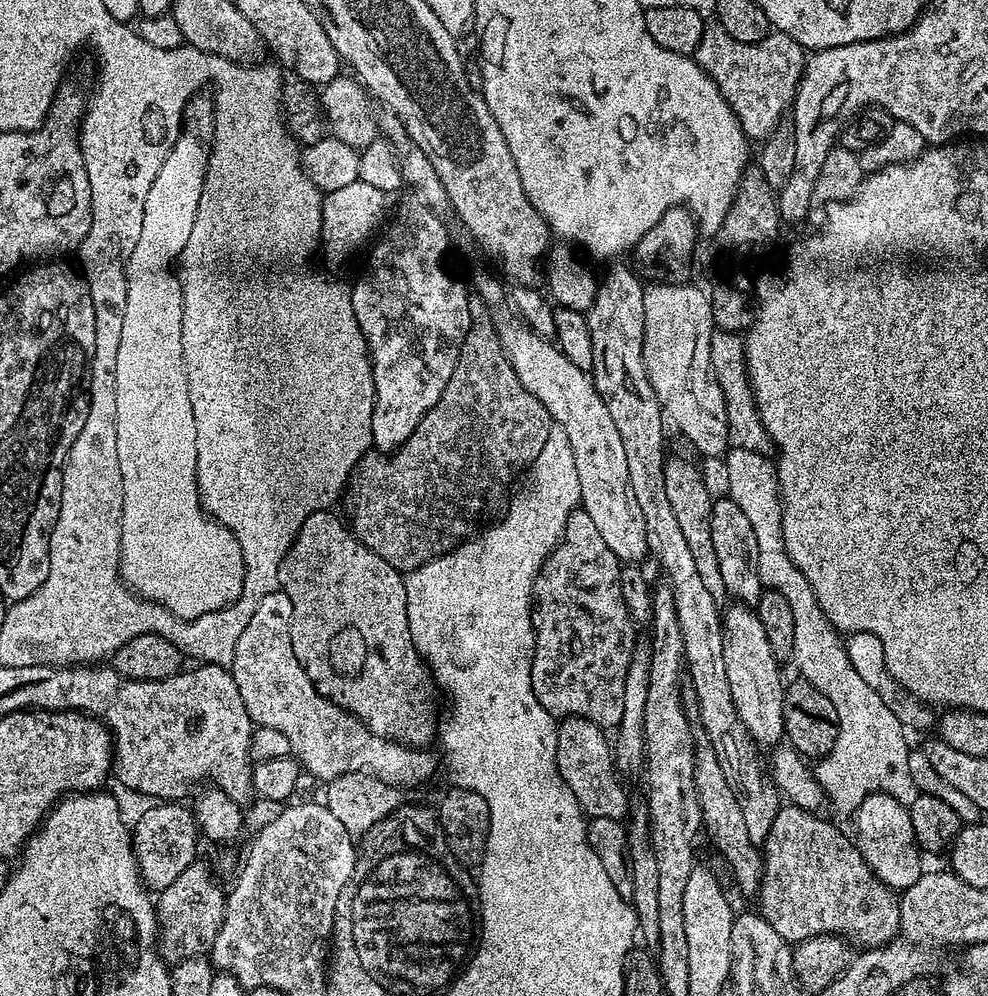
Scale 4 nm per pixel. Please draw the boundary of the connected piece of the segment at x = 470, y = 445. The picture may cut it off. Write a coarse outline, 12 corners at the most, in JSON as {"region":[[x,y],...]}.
{"region":[[493,313],[442,398],[346,488],[402,574],[449,548],[554,426]]}

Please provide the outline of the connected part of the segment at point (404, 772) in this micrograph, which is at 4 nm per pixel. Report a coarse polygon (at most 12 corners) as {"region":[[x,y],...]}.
{"region":[[266,594],[230,671],[253,725],[286,734],[316,782],[428,776],[318,694],[294,654],[294,606]]}

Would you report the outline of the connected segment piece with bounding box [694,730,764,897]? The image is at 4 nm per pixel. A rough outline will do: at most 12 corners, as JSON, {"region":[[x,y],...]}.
{"region":[[695,738],[694,790],[703,831],[728,862],[737,890],[759,893],[761,849],[714,746]]}

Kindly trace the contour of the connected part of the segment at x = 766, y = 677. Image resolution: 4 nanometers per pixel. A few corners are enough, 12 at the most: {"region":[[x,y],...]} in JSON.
{"region":[[755,607],[722,612],[738,718],[757,745],[785,739],[780,680]]}

